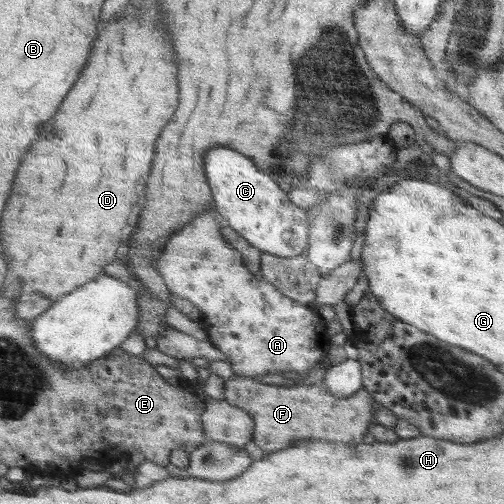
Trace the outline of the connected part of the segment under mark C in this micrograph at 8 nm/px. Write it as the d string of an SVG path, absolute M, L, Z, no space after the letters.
M216 148L208 154L206 160L210 184L220 206L218 211L227 218L230 227L241 232L242 236L263 254L292 258L308 252L307 209L292 204L285 189L280 190L269 173L260 172L246 156L232 148Z

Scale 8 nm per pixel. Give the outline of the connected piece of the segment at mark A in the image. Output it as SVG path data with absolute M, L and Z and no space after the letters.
M216 212L204 214L188 224L184 232L178 232L178 240L170 240L158 268L176 295L190 300L202 310L202 323L210 330L215 345L231 358L238 375L257 378L259 374L280 374L286 370L302 373L329 354L324 352L324 346L329 345L327 326L320 326L320 318L309 305L304 306L279 290L272 290L272 284L258 282L250 274L244 266L242 252L226 240Z

